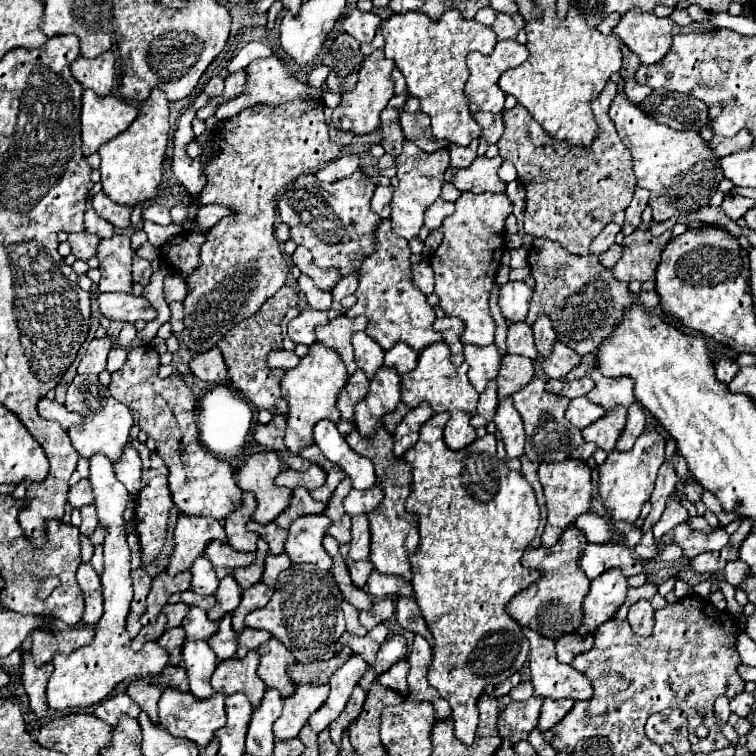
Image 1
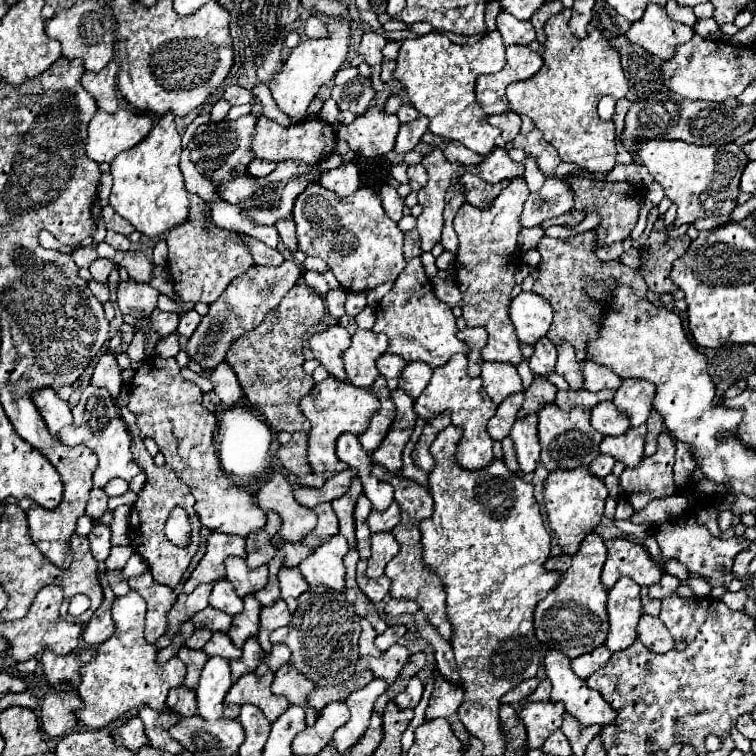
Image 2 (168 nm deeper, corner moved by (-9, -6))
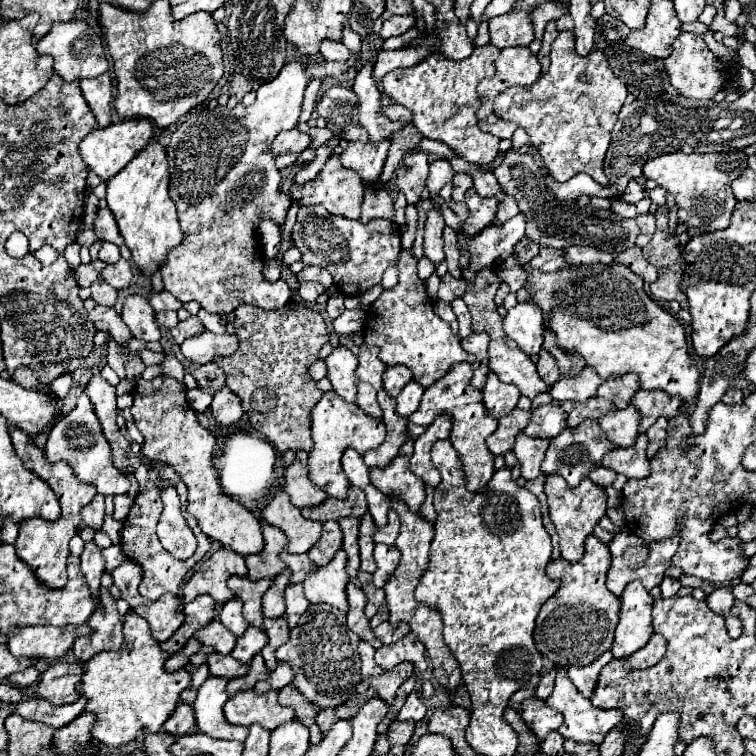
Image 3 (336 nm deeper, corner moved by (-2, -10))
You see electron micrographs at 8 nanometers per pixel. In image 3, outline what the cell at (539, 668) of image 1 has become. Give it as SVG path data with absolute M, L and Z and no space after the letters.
M556 666L556 686L554 692L546 698L546 704L558 712L564 714L564 722L558 728L558 732L564 738L570 738L574 742L592 742L592 744L600 744L600 740L604 740L604 734L610 732L616 724L622 722L622 712L620 710L600 710L596 706L592 706L592 702L588 698L584 698L576 686L570 682L566 668Z

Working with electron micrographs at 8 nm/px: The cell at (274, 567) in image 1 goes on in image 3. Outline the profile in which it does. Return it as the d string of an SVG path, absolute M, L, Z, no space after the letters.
M290 584L284 592L284 600L286 600L286 618L288 618L288 626L294 628L298 624L300 614L308 608L308 600L302 592L302 584Z

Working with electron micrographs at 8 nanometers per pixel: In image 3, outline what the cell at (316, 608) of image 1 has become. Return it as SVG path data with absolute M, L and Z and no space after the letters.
M310 604L310 608L300 616L298 626L290 630L290 640L276 650L276 658L284 660L294 670L294 686L316 706L336 706L354 694L354 686L360 682L360 658L356 656L358 636L346 626L346 616L330 604Z

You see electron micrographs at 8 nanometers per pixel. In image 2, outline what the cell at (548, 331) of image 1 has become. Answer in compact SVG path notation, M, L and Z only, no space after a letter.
M561 342L557 346L557 352L559 358L557 358L555 372L569 382L571 390L583 390L583 368L581 362L575 358L573 346L569 342Z

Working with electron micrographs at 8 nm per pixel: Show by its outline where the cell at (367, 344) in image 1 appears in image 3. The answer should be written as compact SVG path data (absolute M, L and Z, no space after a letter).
M386 366L386 370L384 370L384 390L392 398L396 398L400 394L400 390L404 388L404 384L408 384L408 380L412 380L412 372L408 372L408 368Z

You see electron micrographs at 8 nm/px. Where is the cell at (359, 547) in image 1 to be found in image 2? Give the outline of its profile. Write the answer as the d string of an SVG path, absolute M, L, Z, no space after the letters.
M377 532L371 536L371 552L373 552L373 556L369 560L367 576L379 578L379 576L383 576L387 562L395 556L395 552L399 552L399 544L391 532Z

